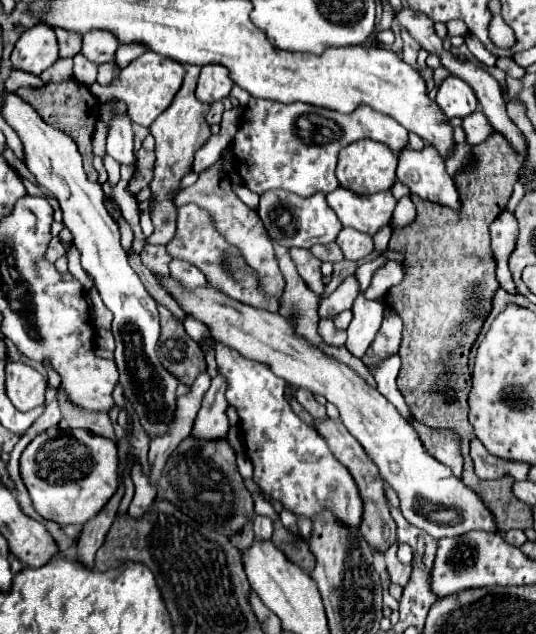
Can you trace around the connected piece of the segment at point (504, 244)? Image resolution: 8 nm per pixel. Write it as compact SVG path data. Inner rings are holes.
M504 209L496 217L496 221L490 225L490 233L492 233L492 251L494 251L494 257L498 263L498 271L496 271L498 283L510 295L516 295L518 289L516 289L516 285L512 281L512 273L508 269L508 257L510 257L510 251L514 249L516 237L518 237L516 217L512 217L508 209Z

